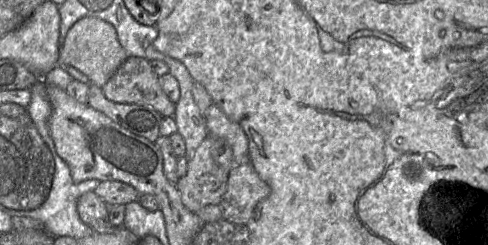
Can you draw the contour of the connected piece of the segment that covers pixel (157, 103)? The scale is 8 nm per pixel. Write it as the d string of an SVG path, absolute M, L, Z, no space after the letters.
M128 57L101 88L112 102L149 105L163 117L174 116L176 103L164 93L159 76L147 59Z

